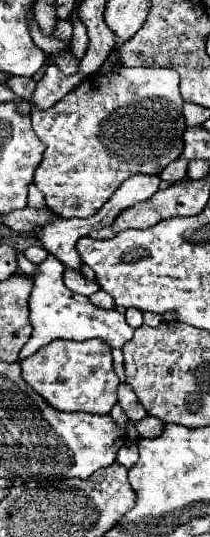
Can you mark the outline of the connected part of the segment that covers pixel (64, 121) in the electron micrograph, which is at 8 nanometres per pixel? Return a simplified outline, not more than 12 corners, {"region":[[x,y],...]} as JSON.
{"region":[[172,68],[92,74],[32,128],[46,206],[88,218],[182,154]]}

